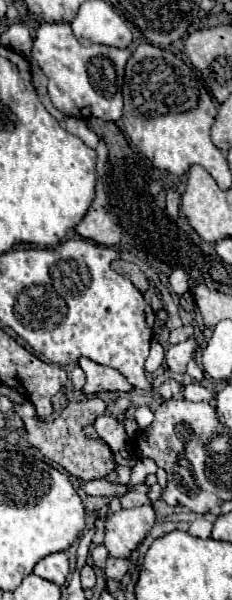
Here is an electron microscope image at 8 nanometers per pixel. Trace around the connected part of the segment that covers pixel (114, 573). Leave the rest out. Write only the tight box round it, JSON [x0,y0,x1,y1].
[106,558,130,582]

